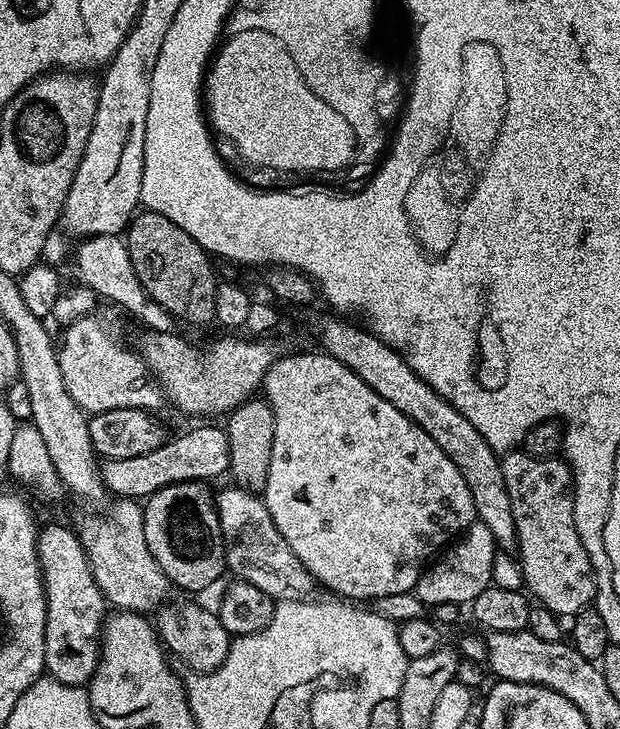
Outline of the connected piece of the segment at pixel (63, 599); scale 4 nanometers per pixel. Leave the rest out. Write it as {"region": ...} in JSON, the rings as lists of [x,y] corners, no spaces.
{"region":[[[48,524],[36,533],[36,549],[40,559],[40,569],[44,579],[44,593],[46,594],[46,654],[44,666],[51,679],[63,684],[87,685],[96,668],[100,665],[100,642],[106,619],[106,601],[94,574],[90,570],[90,562],[86,550],[82,546],[79,535],[72,532],[64,524]]]}

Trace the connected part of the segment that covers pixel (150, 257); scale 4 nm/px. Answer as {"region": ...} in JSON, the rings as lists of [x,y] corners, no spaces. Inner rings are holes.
{"region":[[[147,210],[137,211],[132,217],[126,229],[126,243],[130,262],[134,262],[134,274],[138,274],[138,282],[158,302],[170,315],[177,321],[185,320],[188,324],[212,324],[216,319],[214,314],[214,298],[216,297],[216,286],[218,277],[216,277],[216,268],[213,257],[182,226],[174,226],[170,218],[166,218],[157,212]]]}

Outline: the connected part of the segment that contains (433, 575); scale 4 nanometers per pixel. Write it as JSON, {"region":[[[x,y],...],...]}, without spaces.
{"region":[[[474,522],[464,529],[459,539],[439,559],[425,567],[420,581],[415,586],[415,594],[426,606],[435,606],[442,602],[471,605],[472,600],[478,598],[478,594],[482,594],[482,590],[486,590],[493,583],[492,571],[496,568],[496,555],[498,549],[489,527]]]}

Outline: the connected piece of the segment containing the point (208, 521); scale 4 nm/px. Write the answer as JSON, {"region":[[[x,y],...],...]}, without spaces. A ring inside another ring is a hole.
{"region":[[[199,480],[171,484],[159,488],[143,505],[146,546],[150,546],[150,554],[154,554],[168,581],[188,592],[210,587],[226,572],[220,513],[216,510],[213,489],[208,488],[211,487]]]}

